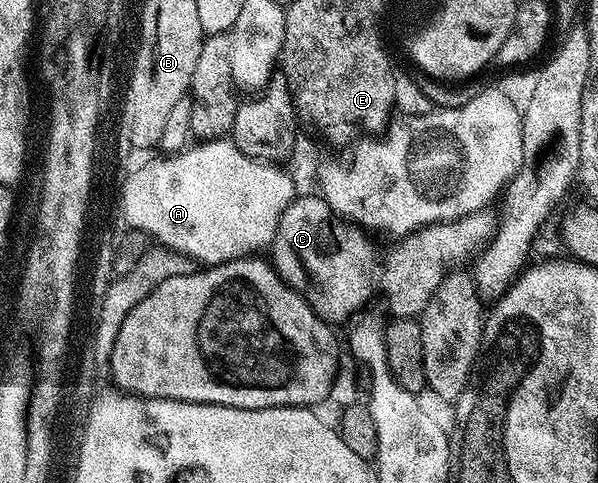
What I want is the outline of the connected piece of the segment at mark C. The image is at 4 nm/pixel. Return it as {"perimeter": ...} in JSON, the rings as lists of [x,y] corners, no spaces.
{"perimeter":[[[312,193],[312,195],[304,195],[301,194],[299,197],[293,199],[292,203],[286,209],[284,213],[281,215],[280,224],[277,227],[276,236],[273,237],[272,244],[270,246],[270,254],[271,262],[274,264],[277,271],[280,272],[281,275],[284,276],[287,282],[291,283],[293,287],[296,288],[297,291],[303,294],[303,297],[310,306],[316,310],[316,314],[321,315],[324,320],[330,325],[337,325],[336,323],[341,323],[341,325],[347,324],[349,320],[353,318],[357,313],[363,312],[365,310],[364,307],[368,302],[371,301],[372,298],[376,295],[376,290],[381,287],[384,290],[384,295],[388,298],[388,307],[393,312],[391,313],[396,317],[416,317],[419,316],[420,312],[424,310],[424,306],[428,304],[430,301],[430,297],[434,297],[434,293],[438,289],[438,285],[442,285],[442,281],[444,280],[445,275],[449,274],[450,269],[460,269],[460,267],[465,263],[465,265],[471,264],[473,260],[475,260],[476,256],[480,254],[481,251],[484,250],[485,247],[488,246],[488,243],[494,236],[496,236],[496,230],[498,229],[498,225],[500,224],[500,217],[497,212],[493,210],[491,206],[486,206],[482,208],[480,211],[475,211],[474,213],[470,213],[469,215],[463,215],[461,219],[454,219],[450,223],[430,223],[427,227],[419,227],[417,231],[411,231],[408,235],[403,236],[399,241],[393,242],[396,243],[392,248],[388,251],[388,256],[384,259],[384,264],[380,264],[380,255],[378,252],[372,248],[372,243],[367,234],[361,228],[347,222],[341,222],[340,227],[340,236],[336,239],[336,227],[332,222],[334,222],[334,216],[332,214],[332,210],[330,209],[330,205],[324,199],[320,198],[319,194]]]}

